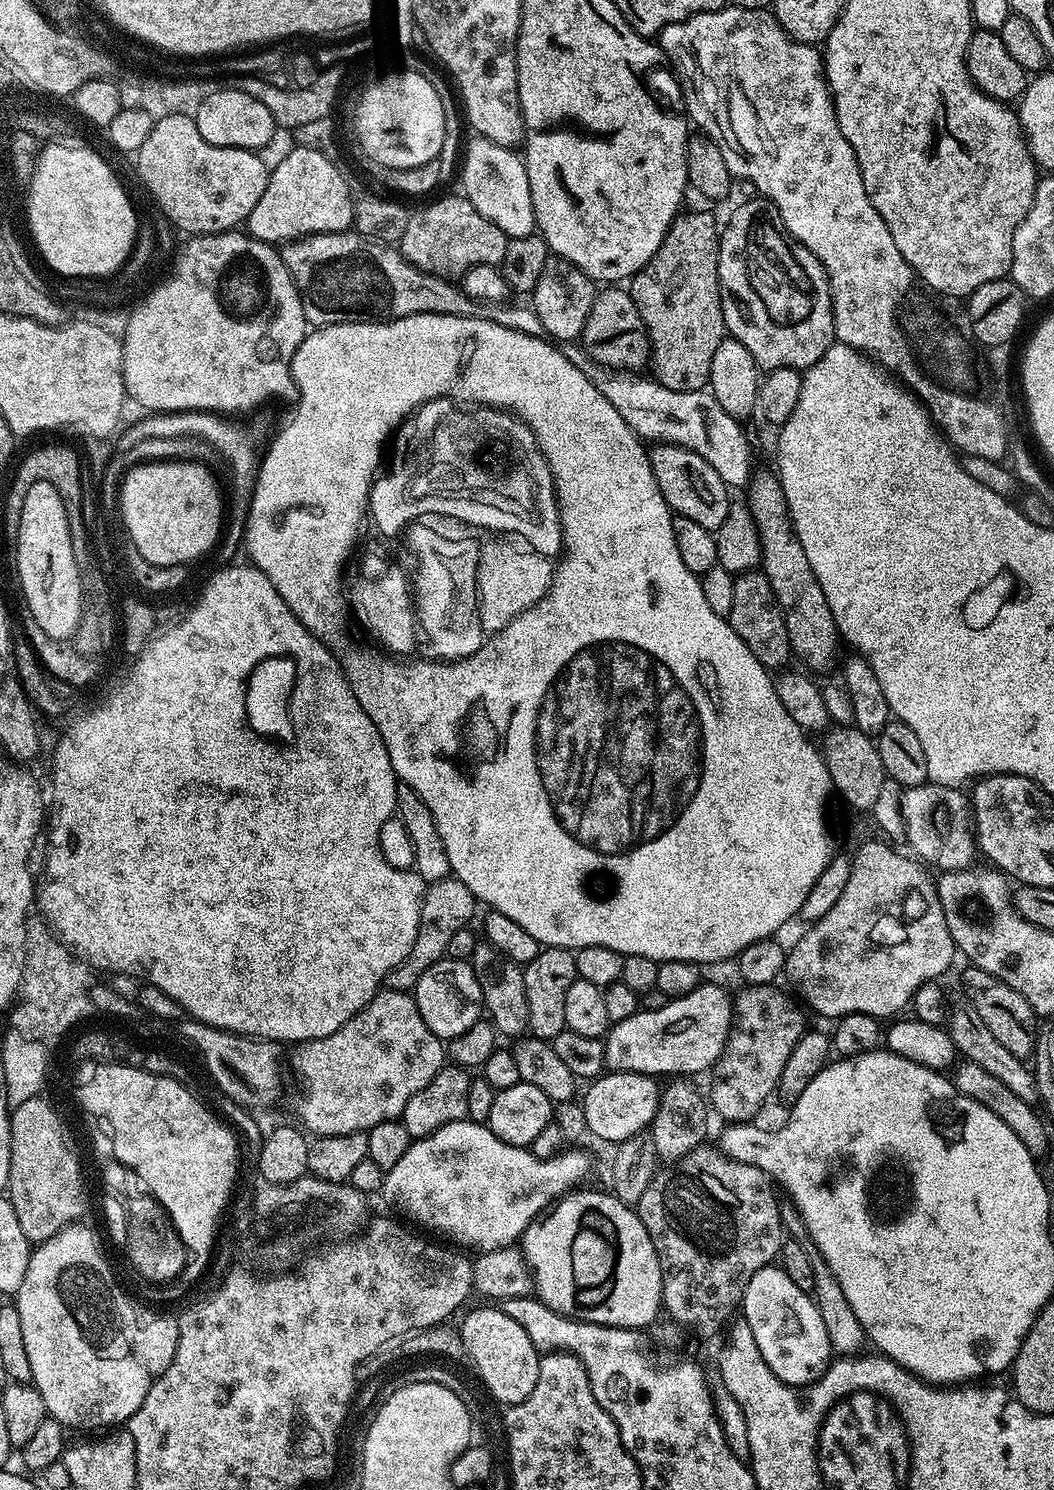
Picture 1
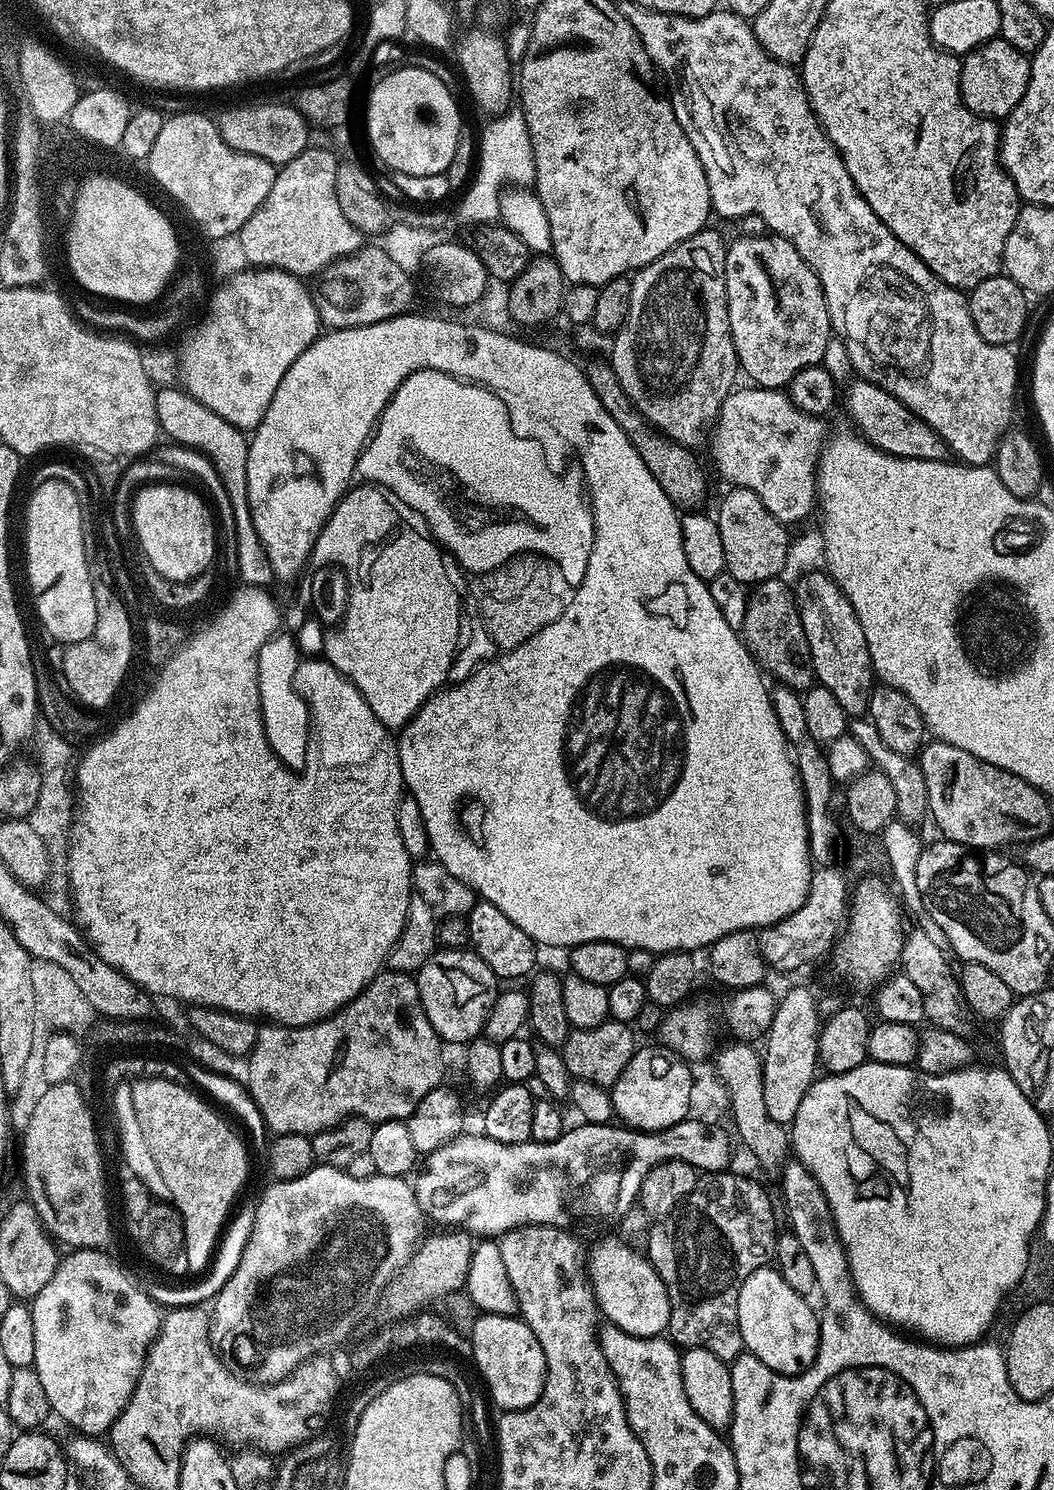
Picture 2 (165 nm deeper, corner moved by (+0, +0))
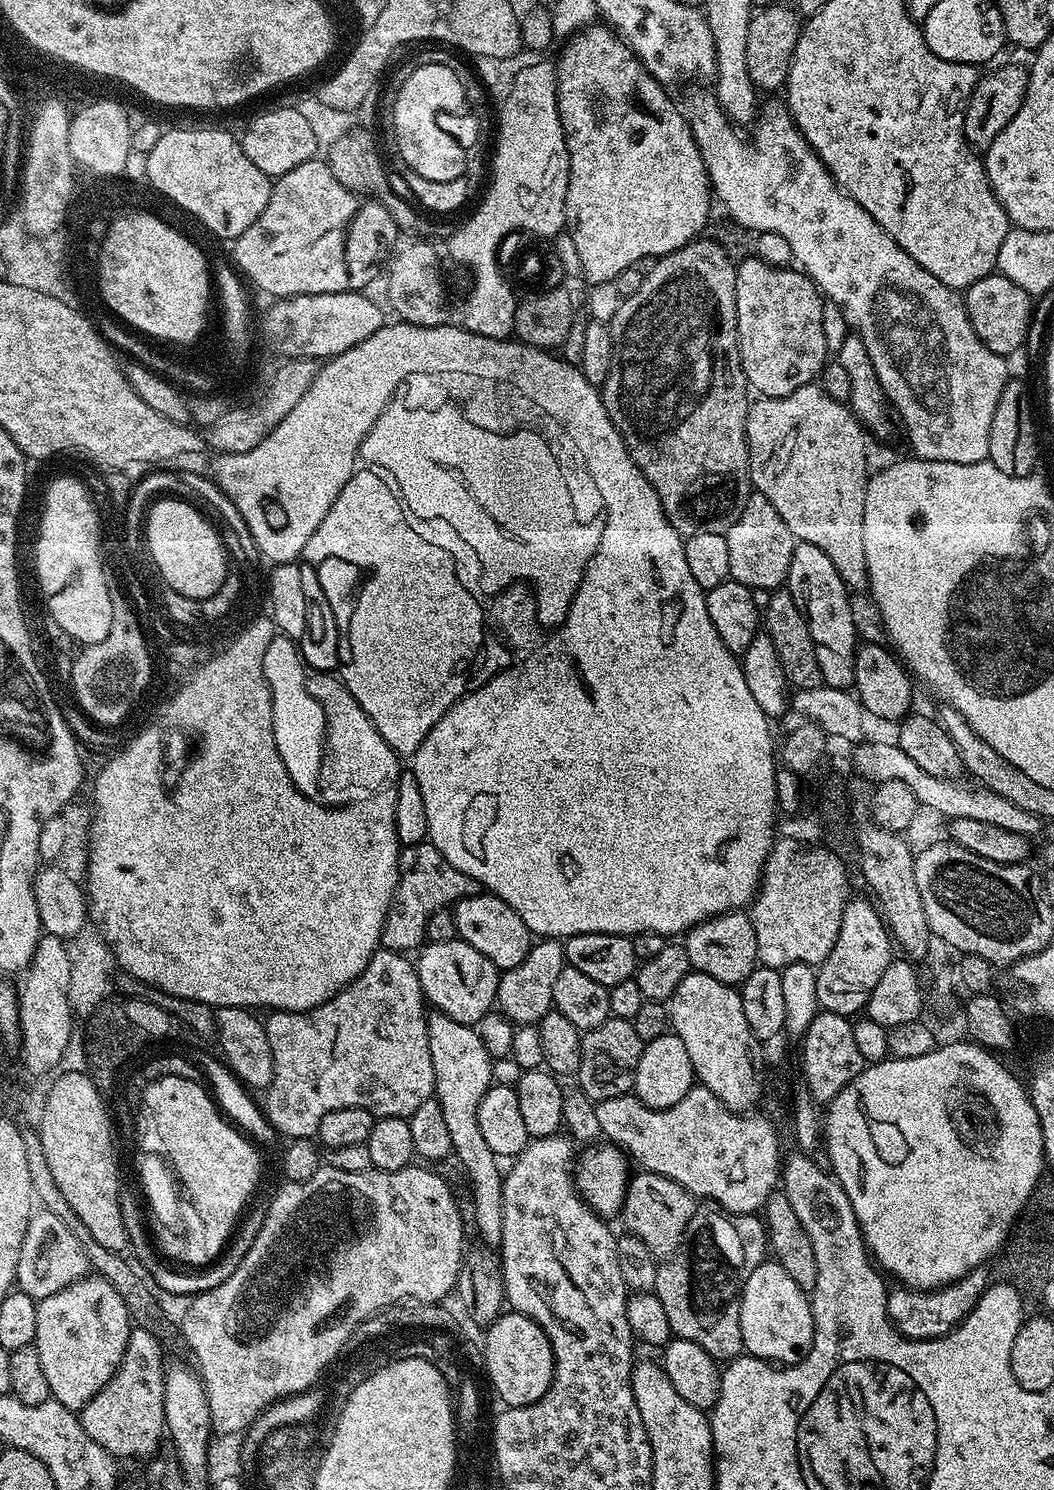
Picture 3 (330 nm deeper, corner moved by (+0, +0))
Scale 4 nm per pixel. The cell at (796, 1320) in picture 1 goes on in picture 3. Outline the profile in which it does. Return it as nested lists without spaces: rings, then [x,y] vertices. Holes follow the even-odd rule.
[[[760,1264],[750,1278],[746,1278],[744,1292],[740,1295],[740,1325],[744,1347],[751,1355],[780,1366],[798,1364],[810,1354],[814,1338],[809,1293],[804,1292],[780,1264]]]

